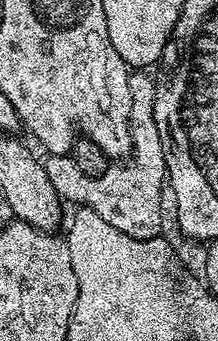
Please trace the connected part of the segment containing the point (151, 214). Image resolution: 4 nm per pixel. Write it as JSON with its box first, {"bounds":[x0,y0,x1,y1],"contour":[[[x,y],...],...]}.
{"bounds":[54,70,166,240],"contour":[[[136,70],[129,75],[130,82],[130,138],[132,139],[131,157],[123,162],[109,163],[106,174],[101,176],[77,175],[76,180],[54,179],[54,190],[65,201],[80,200],[83,207],[92,208],[94,214],[100,215],[104,221],[110,222],[122,234],[130,234],[130,238],[145,240],[161,235],[165,230],[164,216],[160,213],[160,199],[166,196],[166,169],[164,167],[164,151],[162,150],[162,138],[158,134],[158,122],[154,122],[154,94],[156,93],[156,80],[148,77],[149,73],[144,70]]]}

